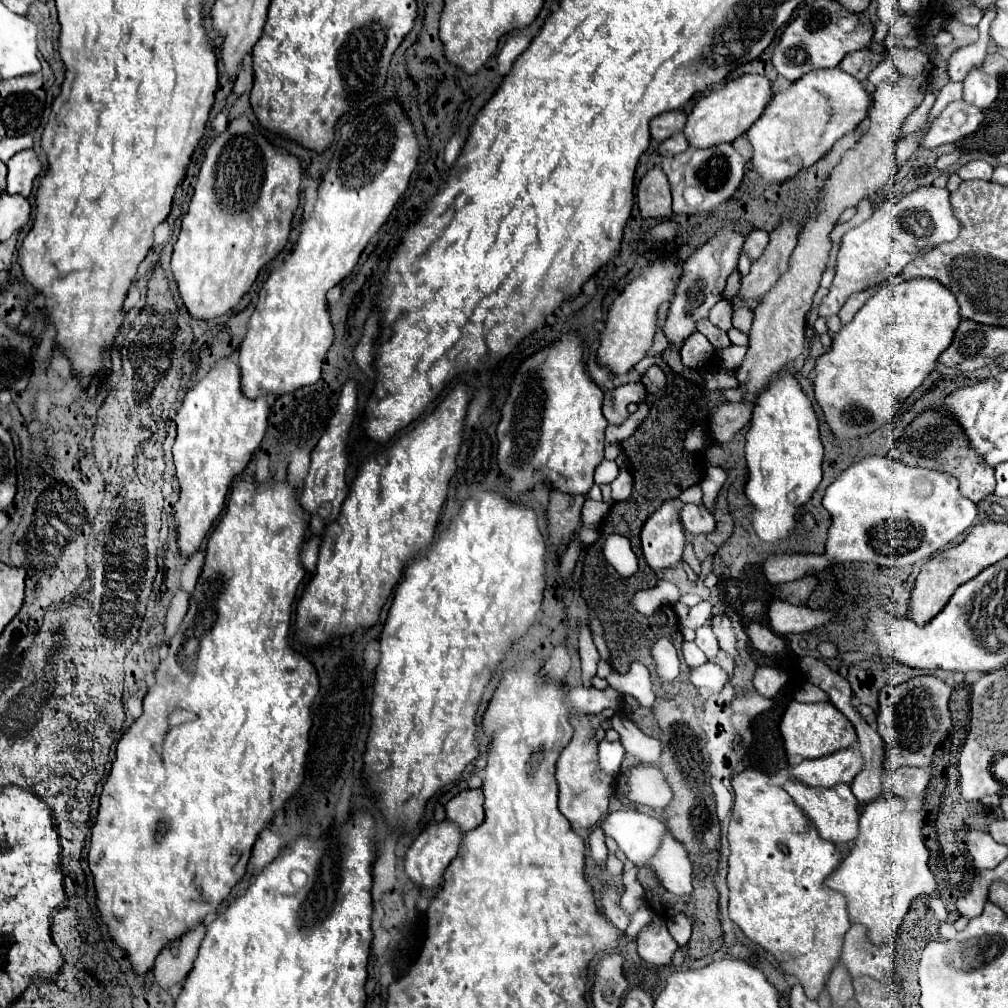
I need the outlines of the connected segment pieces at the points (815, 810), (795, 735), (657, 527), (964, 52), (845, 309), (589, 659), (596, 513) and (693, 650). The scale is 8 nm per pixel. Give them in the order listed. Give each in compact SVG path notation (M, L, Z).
M790 778L790 780L786 780L786 784L782 788L794 798L794 802L798 802L800 808L804 808L804 812L812 818L812 822L816 824L816 828L824 840L838 844L838 842L850 842L856 838L858 810L856 810L856 798L852 794L850 784L838 784L834 788L814 788L814 786L808 786L804 782Z
M792 700L780 720L780 734L784 740L786 754L802 758L820 758L840 748L848 748L856 742L856 730L852 722L832 702L804 704Z
M666 500L646 522L640 534L642 552L652 570L676 566L682 560L686 536L680 522L678 500Z
M992 5L987 9L978 24L978 42L974 42L974 46L958 48L958 50L950 56L950 60L948 60L948 74L950 74L950 80L952 80L952 82L964 80L966 74L968 74L972 68L982 66L982 62L984 62L984 58L986 58L986 44L990 41L990 25L995 17L996 7Z
M864 292L852 294L852 296L846 300L846 304L842 306L842 310L838 312L838 316L840 316L840 320L842 320L842 326L846 326L848 322L852 322L854 314L856 314L862 306L864 306Z
M582 626L582 630L580 630L580 658L582 658L584 688L592 688L592 678L596 676L596 664L598 664L600 656L598 656L594 642L592 642L588 626Z
M586 498L586 504L582 508L582 524L594 524L594 522L602 522L610 512L610 504L600 500L592 500L592 498Z
M684 642L682 644L682 654L684 654L684 660L690 668L696 668L696 666L702 666L702 664L708 662L708 658L704 658L702 650L694 642Z

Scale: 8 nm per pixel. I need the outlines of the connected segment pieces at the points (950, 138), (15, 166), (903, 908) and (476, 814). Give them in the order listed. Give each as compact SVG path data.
M964 100L952 102L944 108L944 112L932 122L928 128L922 148L934 148L940 144L956 142L960 138L966 138L978 130L978 126L984 120L984 112Z
M34 150L18 152L8 160L6 165L8 168L6 192L30 196L34 178L42 172L42 162L38 160L36 152Z
M886 792L866 804L852 852L826 880L826 886L846 896L850 918L868 928L874 944L894 942L910 902L920 894L932 894L936 890L934 874L928 868L928 848L920 834L926 816L918 810L906 810L904 804L904 798Z
M464 790L446 804L446 820L456 824L460 832L470 832L484 822L482 790Z

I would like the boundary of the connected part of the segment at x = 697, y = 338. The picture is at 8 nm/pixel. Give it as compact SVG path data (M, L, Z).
M694 332L692 336L686 338L682 350L680 350L680 356L682 356L682 364L688 366L688 368L696 368L700 364L706 362L706 354L708 358L714 354L714 352L708 352L708 348L714 348L714 346L708 346L708 338L700 332Z

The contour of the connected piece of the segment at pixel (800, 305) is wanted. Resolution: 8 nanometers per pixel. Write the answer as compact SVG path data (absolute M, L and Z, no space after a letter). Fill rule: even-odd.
M902 76L896 84L884 82L878 86L878 90L872 94L874 102L870 108L870 130L852 146L840 160L840 164L832 170L830 178L824 184L822 196L820 196L820 208L814 218L808 220L808 224L802 228L798 236L798 246L794 248L790 256L788 270L778 278L778 282L764 294L762 302L754 308L754 322L750 328L750 344L744 364L738 368L736 376L740 380L740 388L746 388L746 402L756 400L754 392L760 390L760 386L766 382L766 378L784 366L792 364L802 352L804 352L804 328L806 318L812 308L812 296L820 286L822 272L828 264L828 254L832 250L830 232L834 228L834 222L840 218L840 214L856 206L862 198L868 198L876 190L880 190L890 176L896 172L894 164L894 142L902 137L901 127L904 118L922 102L926 92L926 80L924 78L908 78Z

